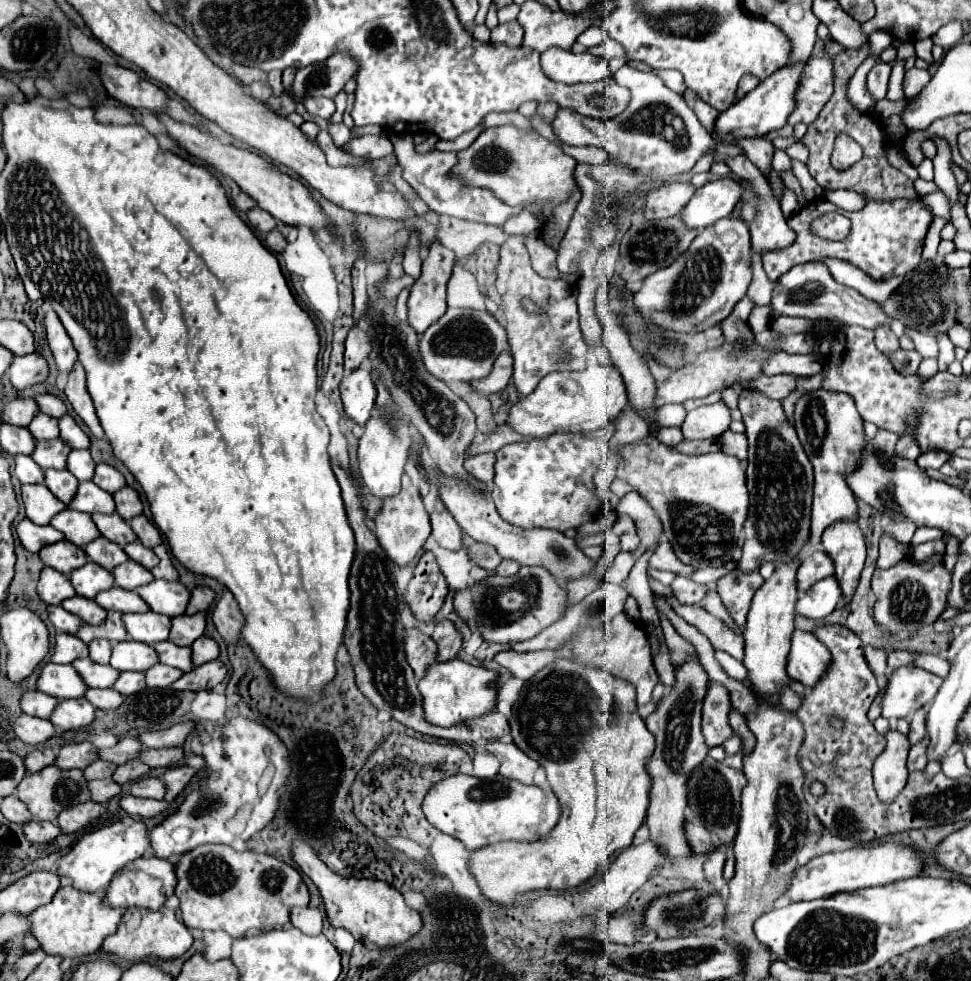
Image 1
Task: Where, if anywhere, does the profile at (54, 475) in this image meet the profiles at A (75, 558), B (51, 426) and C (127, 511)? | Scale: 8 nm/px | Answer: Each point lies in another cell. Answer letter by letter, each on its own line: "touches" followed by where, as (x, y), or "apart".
A: apart
B: apart
C: apart

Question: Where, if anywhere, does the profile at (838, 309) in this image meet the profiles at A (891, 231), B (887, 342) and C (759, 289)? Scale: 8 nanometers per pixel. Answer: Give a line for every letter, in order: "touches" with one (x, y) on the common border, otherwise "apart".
A: touches (795, 265)
B: touches (880, 324)
C: touches (771, 293)

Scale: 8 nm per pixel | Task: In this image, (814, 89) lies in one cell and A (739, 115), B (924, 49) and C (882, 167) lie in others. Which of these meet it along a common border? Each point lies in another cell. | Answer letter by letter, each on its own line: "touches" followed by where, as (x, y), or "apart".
A: touches (796, 93)
B: apart
C: touches (831, 95)

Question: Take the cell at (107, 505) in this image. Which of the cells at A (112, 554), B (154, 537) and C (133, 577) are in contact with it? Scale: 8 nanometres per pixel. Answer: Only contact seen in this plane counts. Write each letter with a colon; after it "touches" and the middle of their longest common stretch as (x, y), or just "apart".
A: apart
B: apart
C: apart

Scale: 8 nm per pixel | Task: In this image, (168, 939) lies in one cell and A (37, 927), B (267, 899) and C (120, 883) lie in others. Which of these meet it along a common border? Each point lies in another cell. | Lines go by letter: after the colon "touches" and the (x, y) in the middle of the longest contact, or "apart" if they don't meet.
A: touches (114, 932)
B: touches (183, 922)
C: touches (145, 907)

